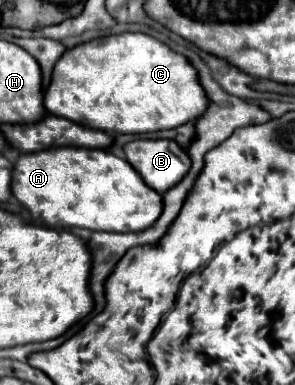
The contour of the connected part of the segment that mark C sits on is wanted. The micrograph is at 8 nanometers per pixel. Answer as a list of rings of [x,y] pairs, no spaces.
[[[126,32],[96,38],[66,50],[56,62],[52,82],[44,94],[44,106],[50,114],[108,134],[144,134],[178,128],[186,122],[198,120],[208,108],[208,96],[200,84],[200,76],[196,76],[196,68],[192,68],[192,62],[186,56],[176,54],[148,34]]]

